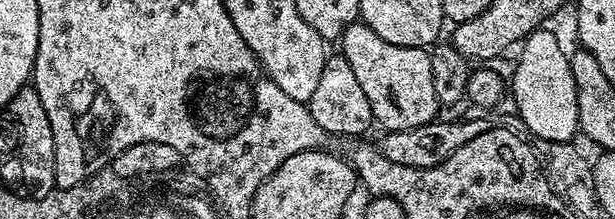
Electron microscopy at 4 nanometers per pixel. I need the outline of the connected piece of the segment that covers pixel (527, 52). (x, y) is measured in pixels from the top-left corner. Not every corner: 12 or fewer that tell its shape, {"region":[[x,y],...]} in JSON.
{"region":[[548,29],[518,48],[509,95],[539,135],[577,113],[568,52]]}

